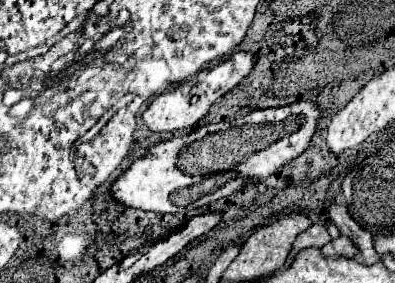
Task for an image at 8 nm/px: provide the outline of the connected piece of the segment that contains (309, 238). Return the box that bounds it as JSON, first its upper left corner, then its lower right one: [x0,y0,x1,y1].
[292,224,332,256]

